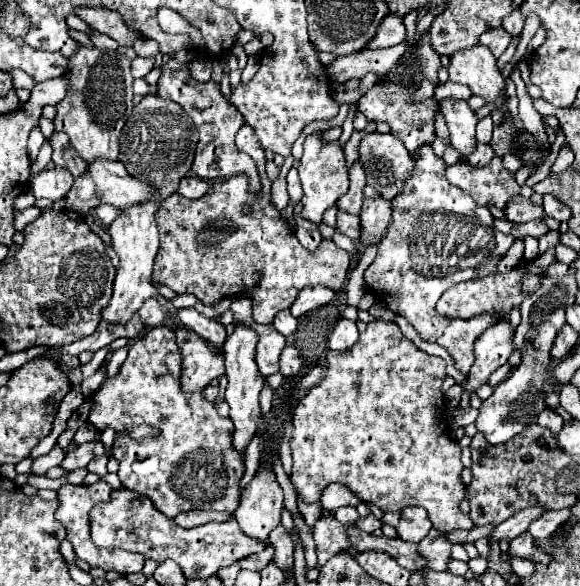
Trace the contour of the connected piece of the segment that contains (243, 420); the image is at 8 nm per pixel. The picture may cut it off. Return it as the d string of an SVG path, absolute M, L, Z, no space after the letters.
M236 325L236 331L226 339L224 343L224 359L226 359L226 377L228 377L228 387L226 387L226 403L230 405L230 419L234 423L234 433L232 433L232 445L238 453L246 453L248 443L258 431L258 419L260 419L260 403L258 395L264 385L264 377L258 371L258 365L254 361L256 357L256 343L258 335L244 325Z

